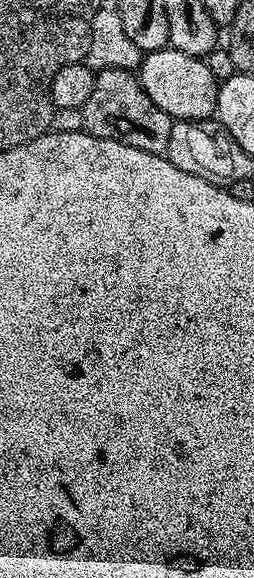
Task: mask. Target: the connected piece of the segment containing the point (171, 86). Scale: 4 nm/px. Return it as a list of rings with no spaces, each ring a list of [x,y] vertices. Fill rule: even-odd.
[[[170,47],[158,49],[142,58],[137,76],[149,99],[175,121],[205,121],[215,113],[220,82],[213,79],[206,60],[190,57]]]

